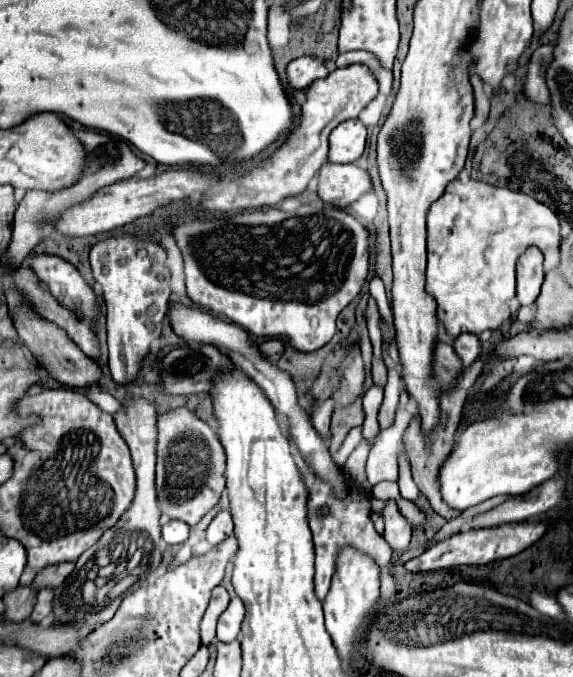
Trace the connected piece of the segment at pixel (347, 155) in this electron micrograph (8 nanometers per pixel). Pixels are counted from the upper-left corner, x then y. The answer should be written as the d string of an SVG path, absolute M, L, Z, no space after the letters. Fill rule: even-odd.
M359 119L337 125L329 135L329 161L331 163L355 163L363 155L367 141L367 129Z

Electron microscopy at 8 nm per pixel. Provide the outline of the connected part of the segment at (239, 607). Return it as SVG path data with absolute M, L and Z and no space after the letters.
M233 597L231 603L229 603L229 607L219 617L219 623L217 623L217 639L221 643L235 641L237 635L239 635L239 631L241 631L243 617L245 617L245 605L241 603L239 597Z

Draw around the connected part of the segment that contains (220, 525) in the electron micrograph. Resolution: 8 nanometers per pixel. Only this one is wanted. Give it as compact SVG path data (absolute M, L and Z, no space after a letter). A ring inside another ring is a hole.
M223 509L221 513L217 513L217 517L207 527L207 541L211 545L217 545L225 537L229 537L231 533L233 533L233 517L231 517L231 511L229 509Z

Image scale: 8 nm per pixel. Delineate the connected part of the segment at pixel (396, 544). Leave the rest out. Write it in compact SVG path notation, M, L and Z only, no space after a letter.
M389 501L385 511L383 511L383 519L385 519L385 541L391 545L395 557L399 557L401 553L407 551L409 547L409 539L413 529L407 525L407 521L401 517L395 501Z

